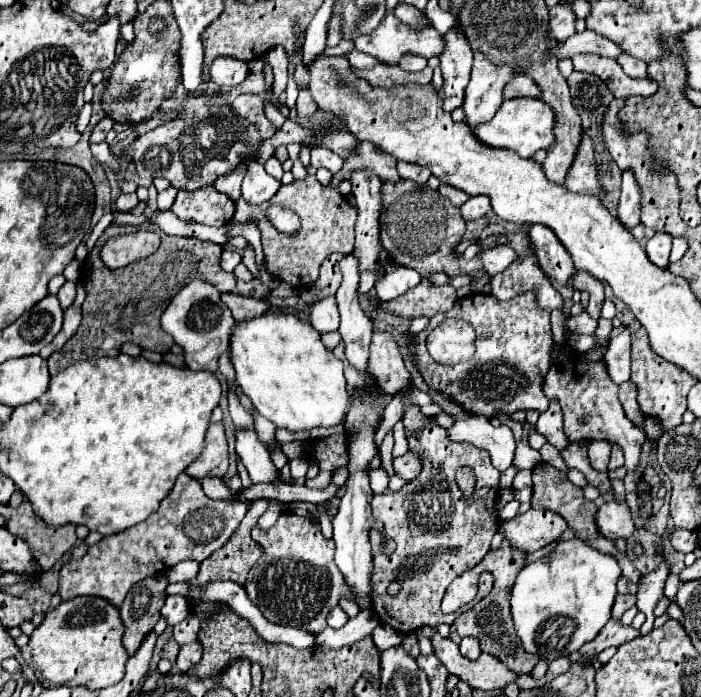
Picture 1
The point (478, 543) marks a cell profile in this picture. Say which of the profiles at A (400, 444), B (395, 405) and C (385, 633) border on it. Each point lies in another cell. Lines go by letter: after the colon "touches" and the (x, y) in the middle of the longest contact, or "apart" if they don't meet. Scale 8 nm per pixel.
A: touches (407, 442)
B: touches (403, 412)
C: touches (393, 628)

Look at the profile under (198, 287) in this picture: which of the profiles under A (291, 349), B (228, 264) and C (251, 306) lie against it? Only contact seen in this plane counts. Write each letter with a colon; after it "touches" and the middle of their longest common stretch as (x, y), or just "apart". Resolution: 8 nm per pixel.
A: touches (230, 336)
B: apart
C: touches (227, 307)

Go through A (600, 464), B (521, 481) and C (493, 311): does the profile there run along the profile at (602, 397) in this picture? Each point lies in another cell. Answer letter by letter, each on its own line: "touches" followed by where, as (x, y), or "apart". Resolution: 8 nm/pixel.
A: touches (601, 439)
B: apart
C: touches (547, 373)

